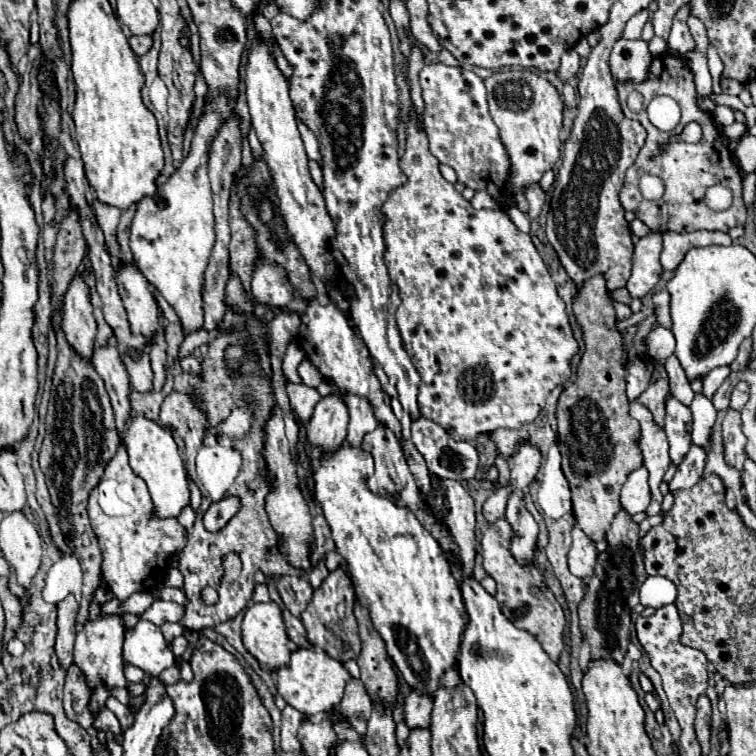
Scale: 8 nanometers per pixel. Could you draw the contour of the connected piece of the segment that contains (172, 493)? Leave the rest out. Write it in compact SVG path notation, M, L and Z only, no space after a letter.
M131 418L127 424L127 434L123 438L127 452L129 452L129 464L131 470L147 484L149 494L153 498L155 514L157 518L179 518L181 510L189 506L189 482L187 472L179 454L179 448L173 440L173 436L163 430L159 424L147 418Z

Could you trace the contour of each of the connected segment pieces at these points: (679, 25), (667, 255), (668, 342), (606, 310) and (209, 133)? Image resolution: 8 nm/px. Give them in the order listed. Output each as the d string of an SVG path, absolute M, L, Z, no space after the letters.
M685 4L673 18L673 28L671 28L671 36L667 38L667 46L679 54L685 54L685 52L691 52L695 50L695 40L685 24L687 16L691 12L691 6Z
M665 232L663 234L663 254L661 254L661 264L665 270L675 270L679 266L679 260L687 254L687 248L699 248L699 246L729 246L733 240L725 232L691 232L691 234L675 234L675 232Z
M655 324L651 334L649 334L649 340L647 340L647 356L649 356L649 360L653 364L663 364L673 354L673 350L675 350L673 334L667 328Z
M591 276L591 280L583 282L583 288L579 288L575 300L573 300L573 312L577 314L577 320L583 330L585 340L585 354L581 358L577 378L571 386L567 386L559 400L557 400L557 422L559 422L559 448L561 448L561 464L563 474L569 480L571 494L573 494L573 514L581 530L595 542L605 540L605 532L611 526L611 520L621 510L619 494L621 486L627 480L627 474L637 470L643 464L643 454L637 444L637 438L641 436L641 426L637 420L629 416L629 400L625 394L625 376L627 368L621 362L623 358L623 336L617 330L615 322L615 308L611 292L607 292L607 280L603 276Z
M221 90L219 96L207 100L201 110L187 158L167 180L167 184L159 186L159 198L165 198L167 206L159 208L155 200L143 198L137 204L137 214L131 224L131 252L135 264L143 272L147 282L153 284L175 308L185 334L197 332L203 326L203 272L209 264L209 254L215 244L213 202L207 178L207 152L217 136L217 130L223 126L223 120L233 114L233 108L235 100L229 98L227 90Z

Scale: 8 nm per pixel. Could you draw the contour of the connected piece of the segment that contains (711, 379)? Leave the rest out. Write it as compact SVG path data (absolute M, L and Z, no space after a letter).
M723 366L723 368L715 368L715 370L711 370L711 372L705 376L705 380L703 380L703 394L711 400L713 394L717 392L717 388L721 386L721 382L723 382L729 374L731 374L729 366Z

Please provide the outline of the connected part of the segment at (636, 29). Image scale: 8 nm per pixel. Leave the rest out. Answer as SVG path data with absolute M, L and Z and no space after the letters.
M641 12L635 14L627 24L625 24L625 30L623 30L623 36L625 40L637 40L641 38L641 26L643 26L645 20L641 20Z

